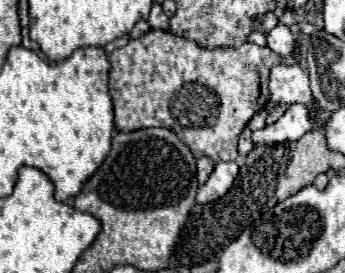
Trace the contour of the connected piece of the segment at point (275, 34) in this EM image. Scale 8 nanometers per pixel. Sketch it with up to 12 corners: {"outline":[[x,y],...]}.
{"outline":[[278,22],[266,42],[276,54],[290,54],[294,34]]}

